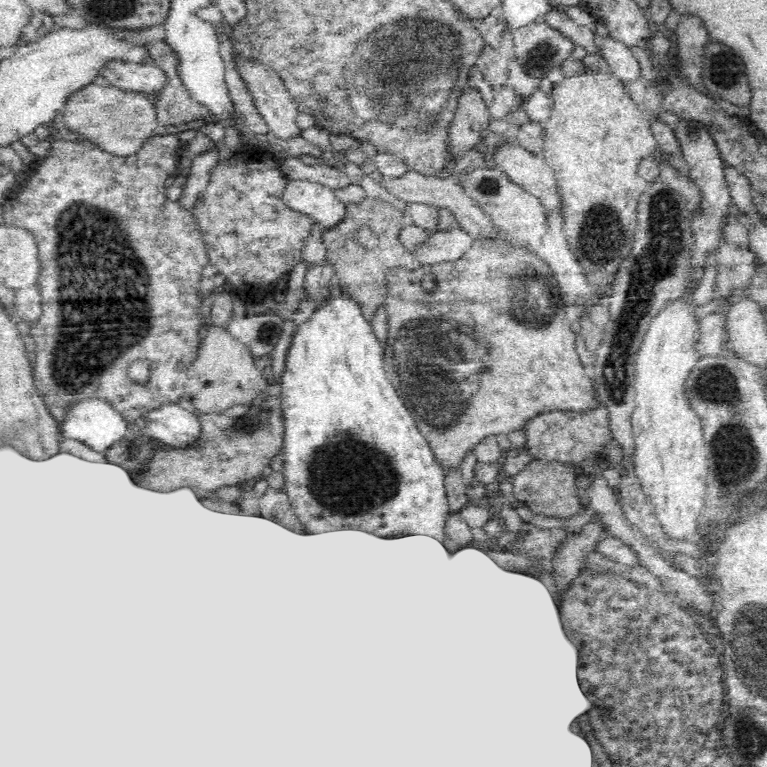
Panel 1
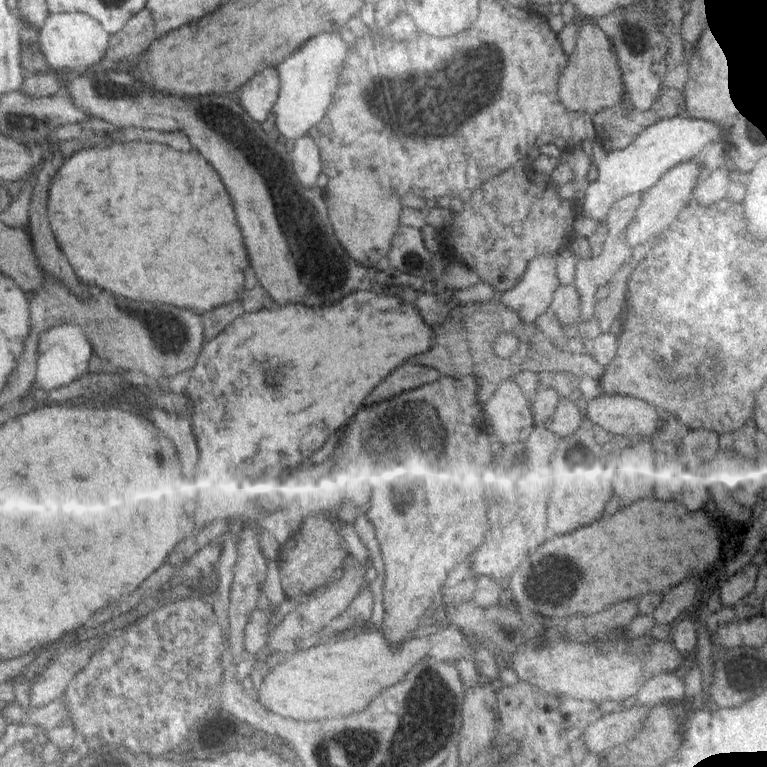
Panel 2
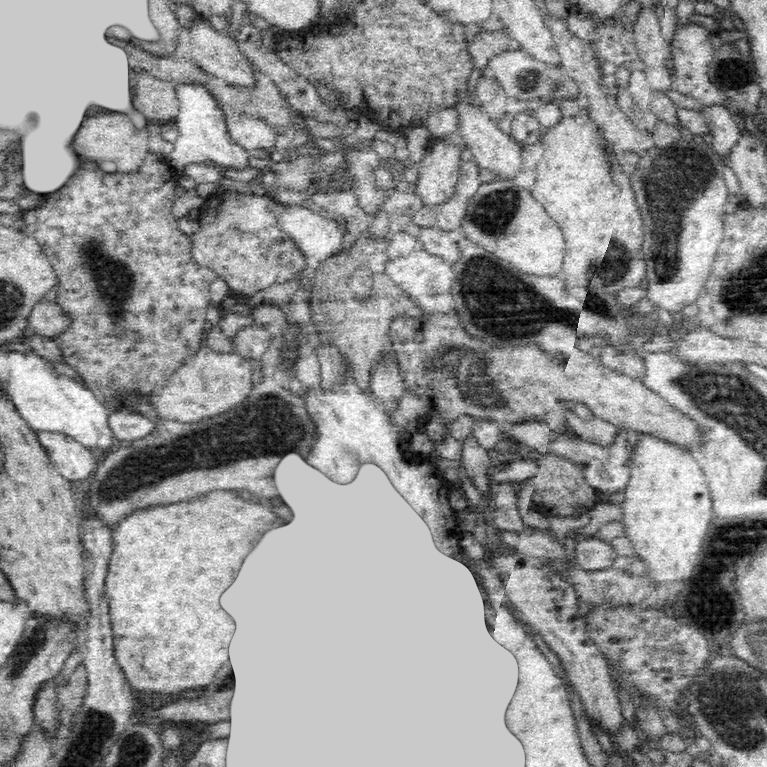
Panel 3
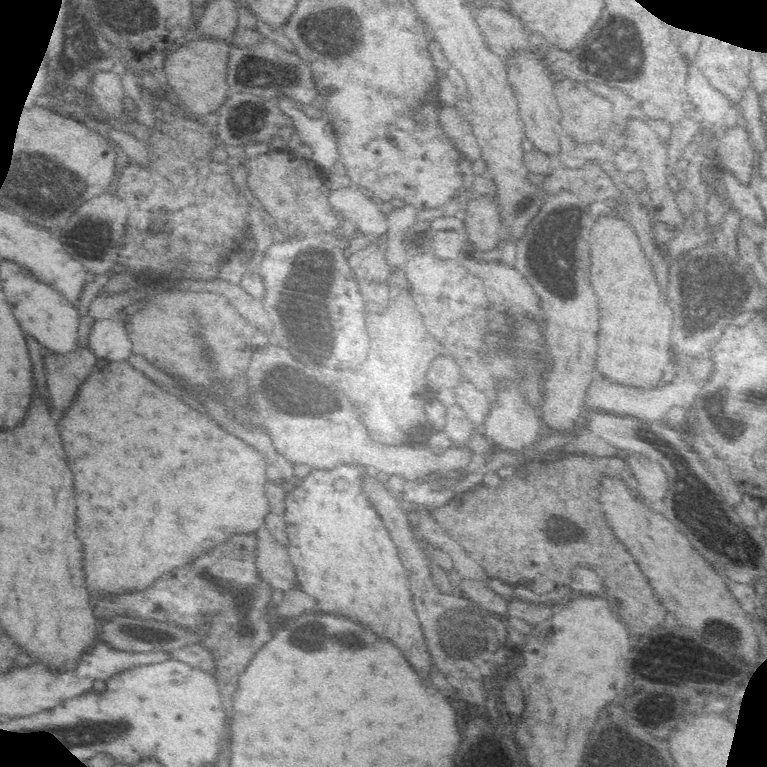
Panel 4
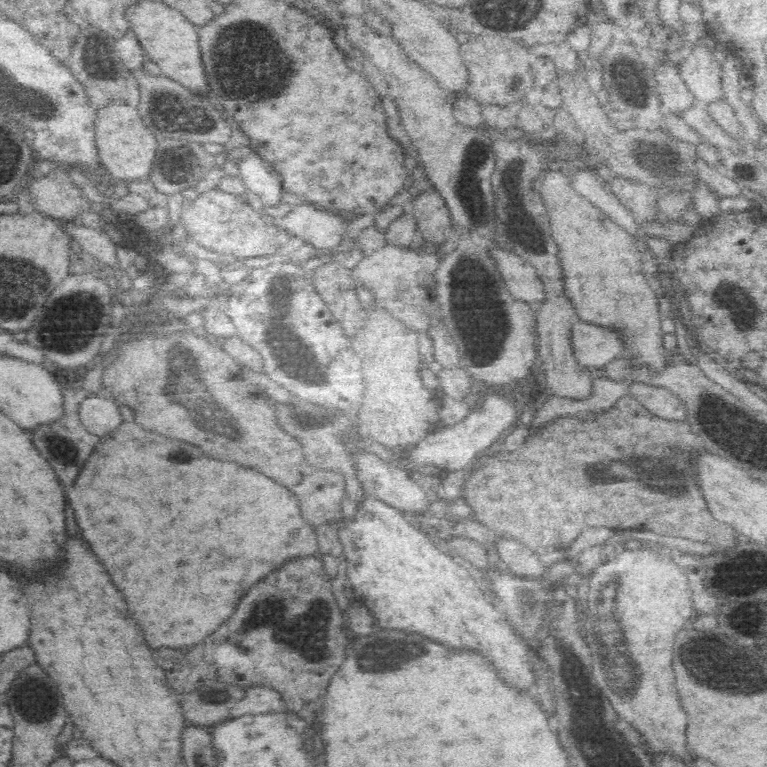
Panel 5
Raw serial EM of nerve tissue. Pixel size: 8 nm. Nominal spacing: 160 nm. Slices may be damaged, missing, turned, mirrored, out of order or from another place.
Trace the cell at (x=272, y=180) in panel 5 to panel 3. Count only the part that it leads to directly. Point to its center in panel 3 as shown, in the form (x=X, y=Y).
(x=203, y=137)

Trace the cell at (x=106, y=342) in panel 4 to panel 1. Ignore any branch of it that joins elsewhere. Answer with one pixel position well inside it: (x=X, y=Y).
(x=172, y=425)

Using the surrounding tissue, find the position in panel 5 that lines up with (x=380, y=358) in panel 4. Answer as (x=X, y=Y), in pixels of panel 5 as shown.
(x=373, y=360)

